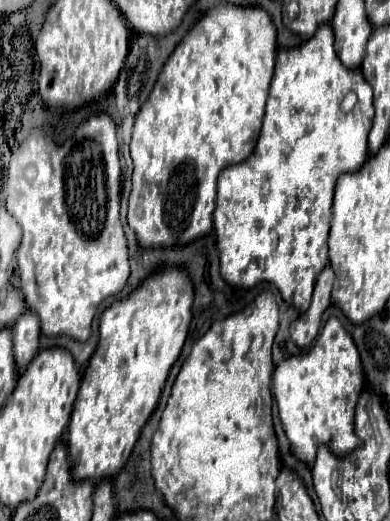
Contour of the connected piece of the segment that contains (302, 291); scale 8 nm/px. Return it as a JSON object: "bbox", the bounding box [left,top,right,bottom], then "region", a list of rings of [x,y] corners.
{"bbox":[214,23,372,311],"region":[[[322,23],[314,37],[300,47],[278,51],[258,143],[246,161],[232,169],[224,169],[218,177],[214,231],[220,251],[220,275],[224,281],[238,287],[252,287],[260,281],[274,283],[286,303],[298,311],[308,309],[316,275],[328,261],[328,233],[336,179],[344,171],[356,171],[368,157],[368,131],[372,119],[372,87],[368,87],[360,69],[344,67],[336,59],[334,35],[328,23]]]}

